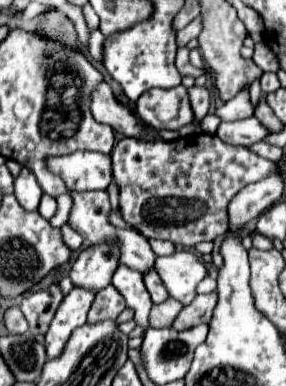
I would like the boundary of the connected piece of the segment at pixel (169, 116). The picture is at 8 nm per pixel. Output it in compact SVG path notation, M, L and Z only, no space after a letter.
M185 86L151 88L139 96L135 112L157 130L179 130L193 122L193 112Z

